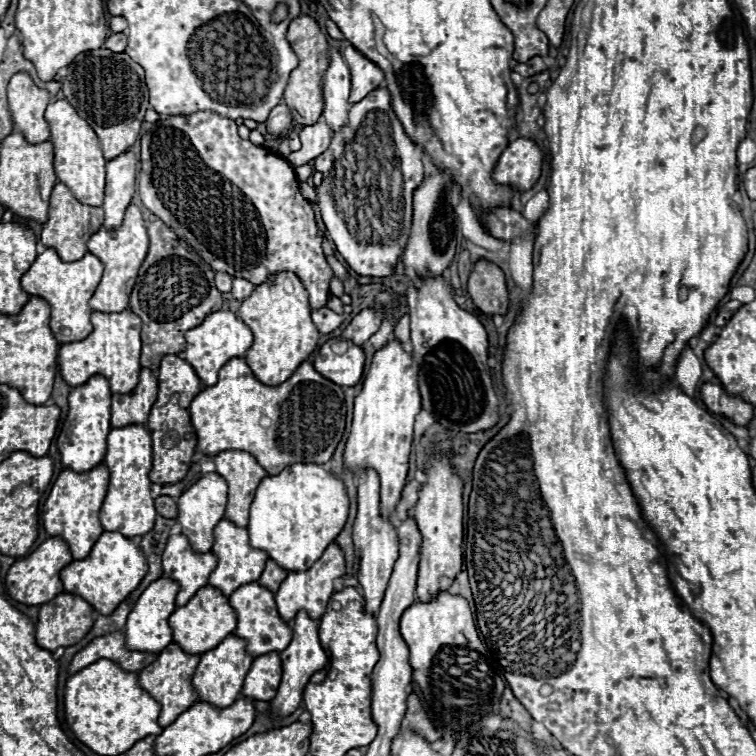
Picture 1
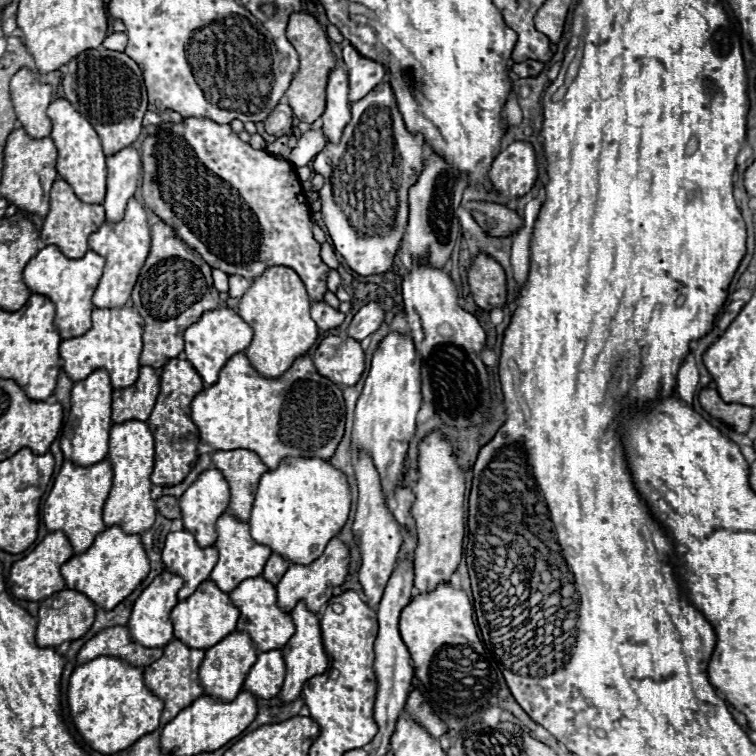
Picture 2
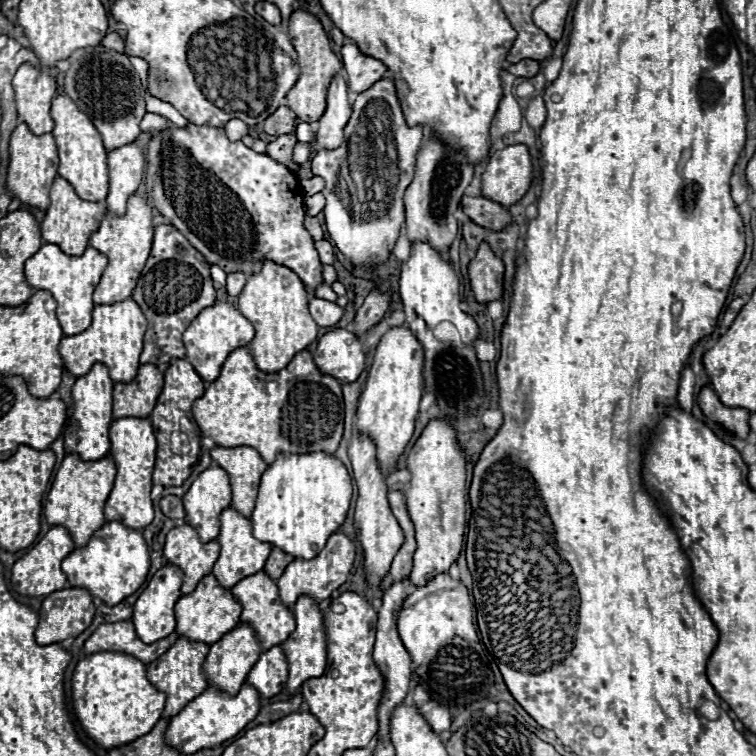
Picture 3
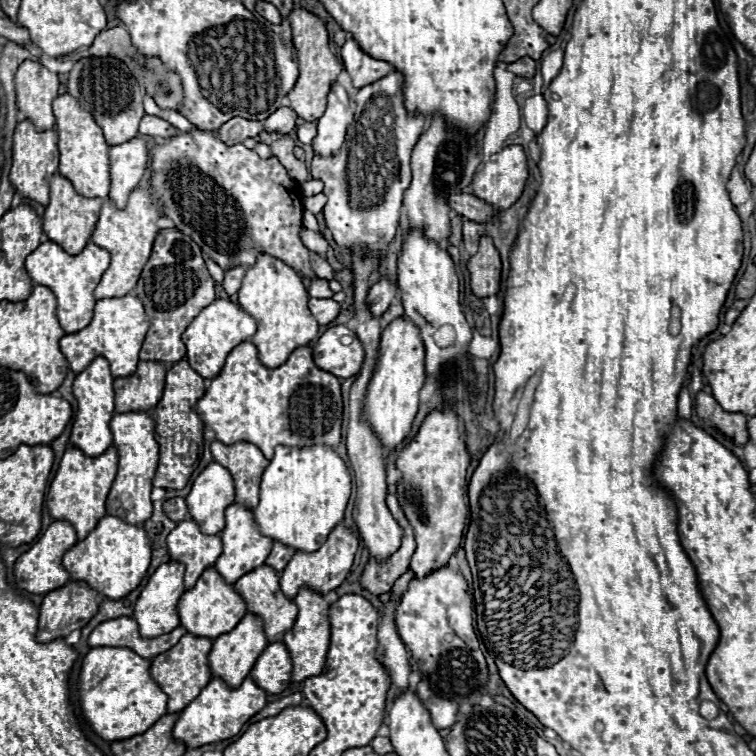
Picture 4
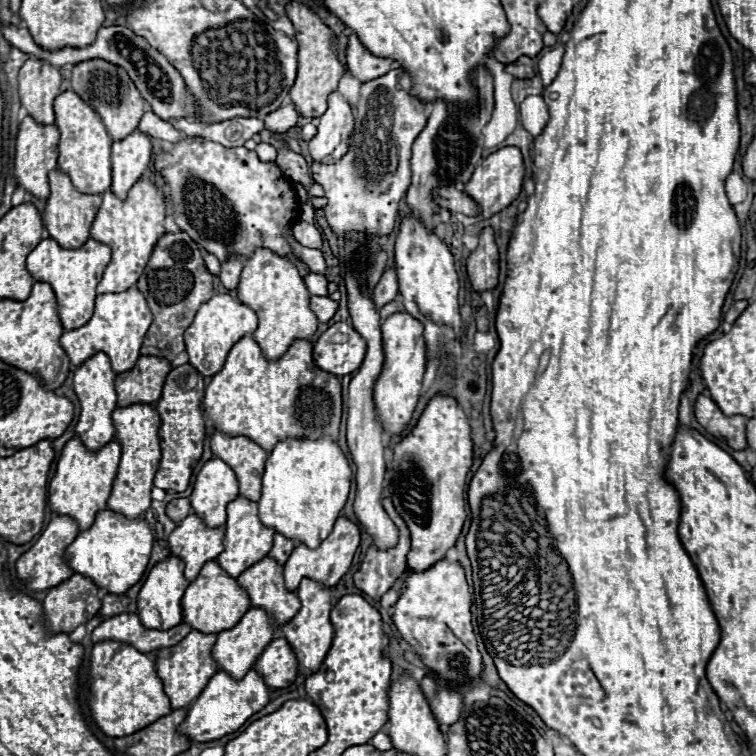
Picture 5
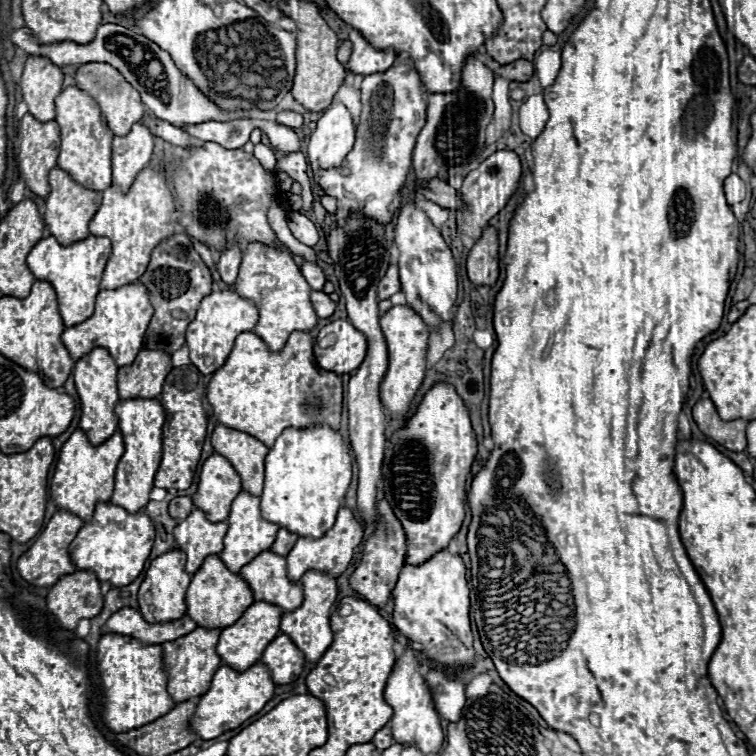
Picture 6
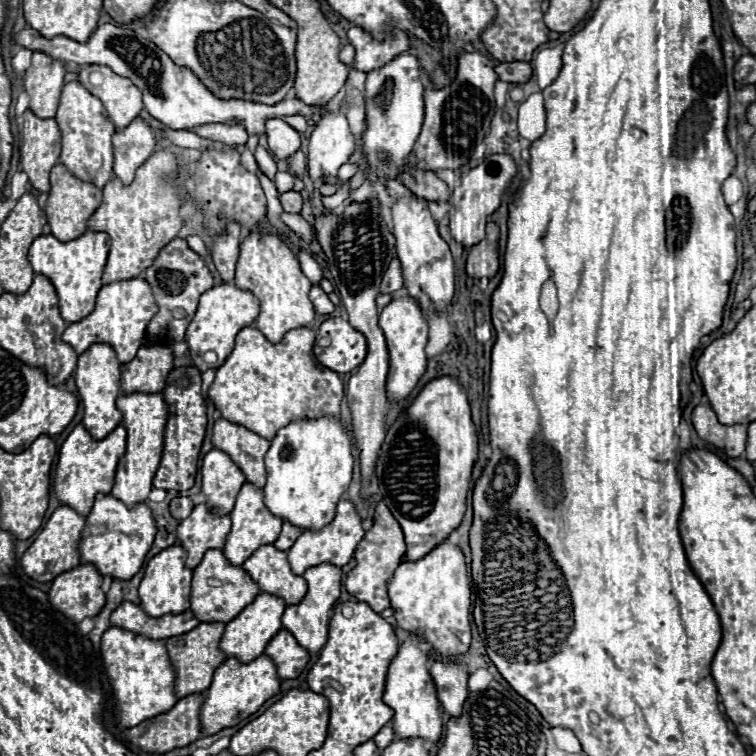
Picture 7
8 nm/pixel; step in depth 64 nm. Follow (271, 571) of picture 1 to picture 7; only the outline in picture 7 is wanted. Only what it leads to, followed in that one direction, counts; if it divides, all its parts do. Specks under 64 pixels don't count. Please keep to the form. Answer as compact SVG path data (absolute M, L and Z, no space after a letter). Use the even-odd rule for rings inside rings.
M284 522L282 532L280 532L280 536L276 538L274 546L276 546L278 550L288 550L288 548L296 542L296 538L298 538L300 534L302 534L302 530L300 530L298 526L294 526L294 524L290 524L290 522Z

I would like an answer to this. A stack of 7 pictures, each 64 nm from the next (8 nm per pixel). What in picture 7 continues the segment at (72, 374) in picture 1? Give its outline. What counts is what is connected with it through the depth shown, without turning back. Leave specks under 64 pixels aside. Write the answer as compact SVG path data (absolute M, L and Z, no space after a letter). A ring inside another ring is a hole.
M130 278L130 280L118 280L112 284L104 284L96 298L96 308L82 320L72 322L64 334L62 340L68 342L78 354L86 352L90 344L110 344L120 362L130 362L136 356L136 350L142 346L142 338L146 334L146 326L152 320L152 316L158 312L152 288L142 278Z

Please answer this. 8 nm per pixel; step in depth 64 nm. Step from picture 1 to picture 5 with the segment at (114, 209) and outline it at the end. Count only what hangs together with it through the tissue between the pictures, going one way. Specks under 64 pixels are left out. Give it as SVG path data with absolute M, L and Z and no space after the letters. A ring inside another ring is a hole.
M140 130L112 144L112 192L118 198L126 198L128 190L144 174L150 164L150 154L150 136Z

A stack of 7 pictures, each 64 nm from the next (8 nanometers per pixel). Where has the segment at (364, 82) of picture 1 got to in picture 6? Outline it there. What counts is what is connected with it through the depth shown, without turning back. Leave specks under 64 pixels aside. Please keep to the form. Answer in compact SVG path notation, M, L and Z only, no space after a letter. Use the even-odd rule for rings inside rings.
M358 30L350 32L350 42L352 42L352 56L348 68L354 74L368 76L380 70L388 70L388 66L392 66L398 58L398 52L392 48L378 50L372 44L368 44L368 40Z

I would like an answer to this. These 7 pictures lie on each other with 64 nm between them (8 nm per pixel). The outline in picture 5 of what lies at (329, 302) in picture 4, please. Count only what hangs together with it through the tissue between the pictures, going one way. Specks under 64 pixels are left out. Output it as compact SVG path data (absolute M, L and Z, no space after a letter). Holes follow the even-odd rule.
M312 296L310 308L314 310L314 314L318 316L320 322L328 322L334 316L334 312L338 310L338 302L330 300L328 296Z

